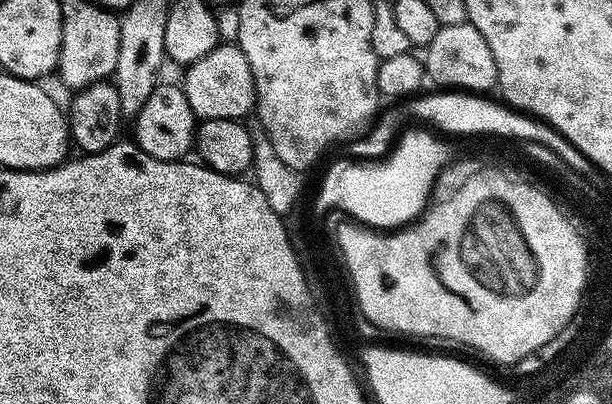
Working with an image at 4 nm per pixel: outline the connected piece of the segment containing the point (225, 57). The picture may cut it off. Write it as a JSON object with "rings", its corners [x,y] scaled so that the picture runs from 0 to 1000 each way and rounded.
{"rings":[[[361,104],[353,111],[337,144],[324,144],[324,153],[306,161],[299,171],[297,215],[304,233],[304,252],[310,252],[310,272],[327,297],[343,292],[369,292],[397,300],[404,277],[410,280],[418,262],[418,215],[415,183],[408,173],[408,153],[402,153],[402,134],[395,134],[391,109]]]}

